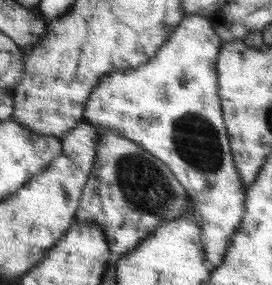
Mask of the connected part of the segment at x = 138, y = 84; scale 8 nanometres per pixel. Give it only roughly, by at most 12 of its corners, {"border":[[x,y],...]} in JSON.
{"border":[[184,17],[83,110],[169,166],[213,269],[246,187],[218,94],[222,44]]}

